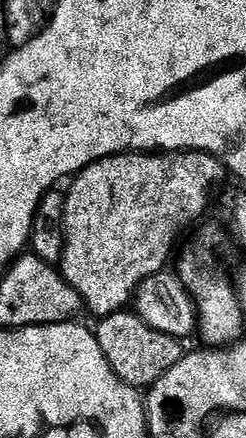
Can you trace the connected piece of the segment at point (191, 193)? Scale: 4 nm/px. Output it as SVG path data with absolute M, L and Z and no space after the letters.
M125 152L96 160L76 173L67 185L62 223L64 253L58 265L74 290L78 290L83 307L103 318L127 309L135 297L136 287L150 274L165 271L168 255L176 244L180 230L192 224L208 208L212 191L226 177L224 163L205 152Z

